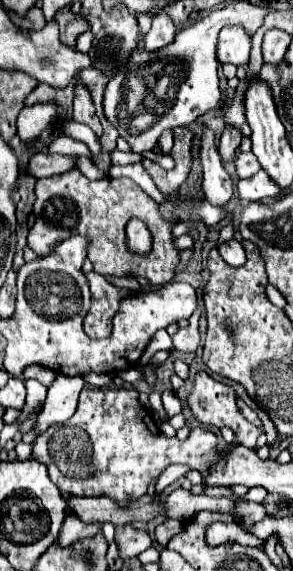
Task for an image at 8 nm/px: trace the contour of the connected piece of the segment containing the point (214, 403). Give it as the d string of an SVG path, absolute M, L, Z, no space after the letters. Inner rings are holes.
M198 371L194 389L188 395L188 407L198 421L218 429L230 427L244 447L254 447L260 429L248 423L236 405L236 391L230 385L214 381L208 373Z

